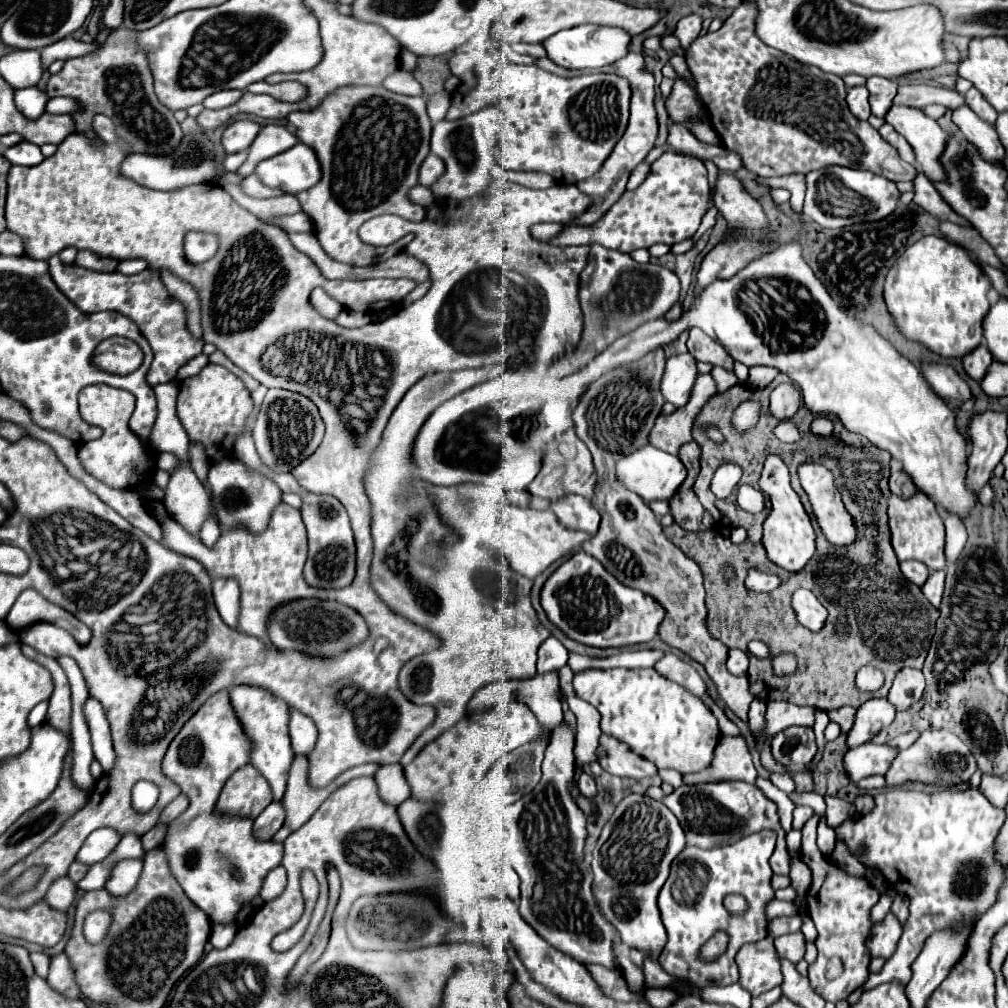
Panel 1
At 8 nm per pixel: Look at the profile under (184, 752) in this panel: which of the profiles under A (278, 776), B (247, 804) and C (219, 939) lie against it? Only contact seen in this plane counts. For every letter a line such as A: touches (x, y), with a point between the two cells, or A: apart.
A: touches (240, 724)
B: touches (220, 793)
C: touches (222, 921)

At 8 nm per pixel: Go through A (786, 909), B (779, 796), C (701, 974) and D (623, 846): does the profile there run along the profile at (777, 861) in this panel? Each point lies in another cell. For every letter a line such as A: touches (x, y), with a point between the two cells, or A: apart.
A: apart
B: touches (774, 803)
C: touches (739, 840)
D: touches (677, 821)

